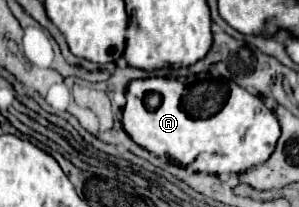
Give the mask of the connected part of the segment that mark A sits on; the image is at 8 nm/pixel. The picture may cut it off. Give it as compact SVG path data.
M208 73L190 77L150 77L132 81L126 93L126 107L122 111L124 131L146 151L166 157L178 167L190 167L198 173L240 173L254 165L268 161L280 137L280 123L276 115L252 93L234 81L212 77Z

